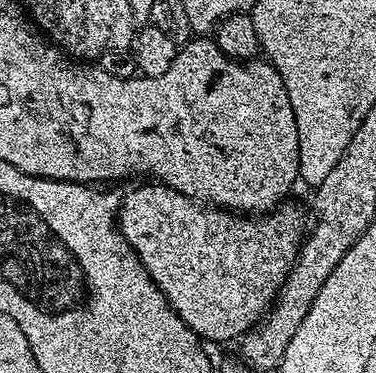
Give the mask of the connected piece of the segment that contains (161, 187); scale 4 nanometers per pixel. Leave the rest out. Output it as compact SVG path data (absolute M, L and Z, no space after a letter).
M148 181L145 187L136 187L129 195L125 194L120 201L118 212L118 230L124 240L132 247L132 252L140 258L140 263L146 269L146 273L154 281L157 289L164 294L168 304L180 315L180 319L186 326L201 340L209 339L212 343L224 343L227 339L239 340L248 331L252 330L265 315L268 314L271 306L280 293L280 286L288 278L288 270L296 259L297 250L302 242L302 227L300 231L300 215L292 207L280 207L269 210L261 219L247 219L247 214L233 213L228 209L213 209L208 205L201 205L197 200L186 197L183 191L170 189L167 183L159 181Z

